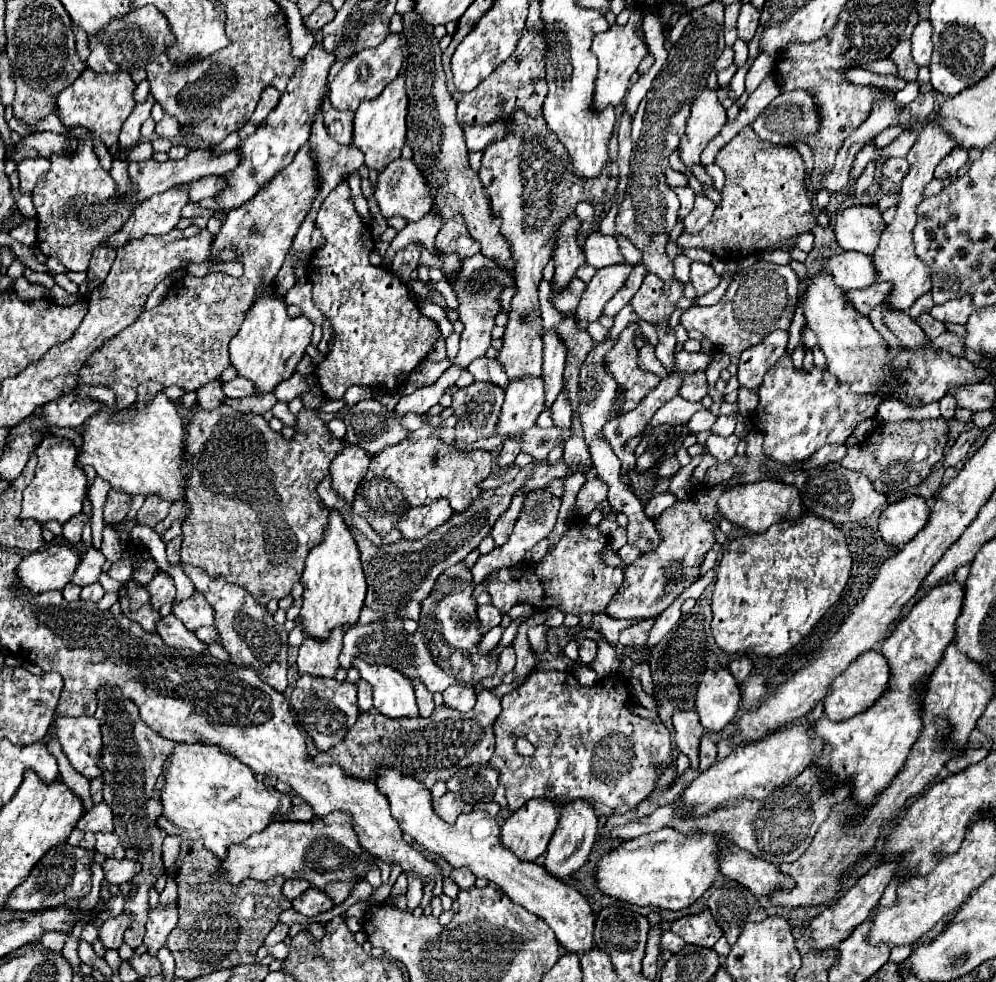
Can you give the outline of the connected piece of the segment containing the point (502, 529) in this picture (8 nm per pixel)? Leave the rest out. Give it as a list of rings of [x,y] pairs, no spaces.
[[[526,494],[516,496],[516,498],[512,500],[510,508],[508,508],[508,510],[498,518],[498,522],[494,524],[494,528],[492,528],[492,538],[494,538],[496,548],[500,548],[500,546],[508,540],[508,536],[510,536],[510,532],[512,532],[512,528],[514,528],[514,522],[516,522],[518,514],[522,512],[524,498],[526,498]]]

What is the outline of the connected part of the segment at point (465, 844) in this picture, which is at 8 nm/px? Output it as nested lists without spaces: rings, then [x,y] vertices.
[[[380,768],[376,786],[388,798],[392,818],[400,824],[402,832],[412,836],[412,840],[424,850],[436,852],[438,856],[446,858],[454,868],[466,866],[476,878],[486,878],[500,886],[516,904],[542,918],[554,930],[564,950],[584,954],[592,946],[594,914],[586,898],[574,886],[568,886],[558,878],[550,876],[542,866],[534,862],[522,862],[510,850],[504,850],[498,838],[500,826],[488,812],[472,810],[468,816],[460,816],[454,824],[446,824],[432,810],[430,790],[424,788],[424,784],[414,780],[412,776],[402,776],[400,772],[390,768]]]

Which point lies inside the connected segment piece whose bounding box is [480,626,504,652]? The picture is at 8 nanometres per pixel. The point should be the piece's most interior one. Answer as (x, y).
(491, 639)

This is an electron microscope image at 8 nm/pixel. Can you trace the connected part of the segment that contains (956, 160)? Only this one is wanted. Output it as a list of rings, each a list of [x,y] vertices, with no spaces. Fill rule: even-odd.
[[[954,148],[938,166],[934,176],[938,180],[946,180],[946,178],[954,178],[956,172],[966,164],[968,160],[968,152],[964,152],[964,148]]]

